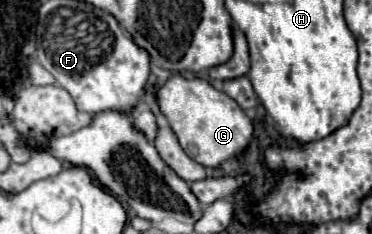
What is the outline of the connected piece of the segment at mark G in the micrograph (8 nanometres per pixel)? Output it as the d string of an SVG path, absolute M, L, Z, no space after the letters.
M176 74L158 90L158 104L178 136L182 150L204 168L212 170L222 162L238 158L254 140L254 124L244 110L202 78L186 80Z

